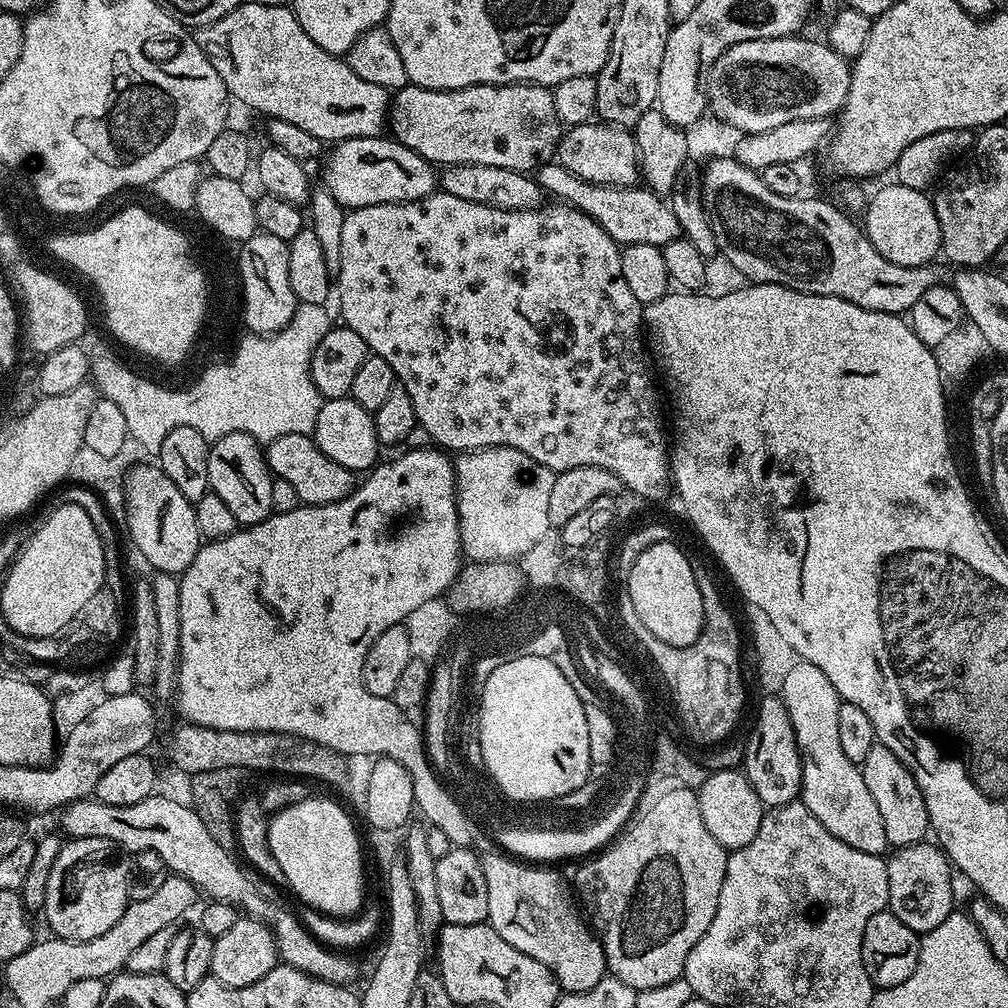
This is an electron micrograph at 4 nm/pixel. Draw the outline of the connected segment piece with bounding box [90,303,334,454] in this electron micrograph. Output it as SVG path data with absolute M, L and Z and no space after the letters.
M297 303L296 312L286 328L271 334L245 335L245 340L237 346L232 356L232 364L216 364L206 369L189 388L163 388L144 376L135 376L112 356L100 356L97 360L95 357L91 361L90 380L103 399L114 402L114 406L122 410L129 437L152 454L159 453L162 441L170 430L174 430L174 426L194 426L194 430L198 430L198 434L210 442L235 432L245 432L261 442L282 438L282 434L311 436L314 422L318 422L322 397L312 381L310 362L318 342L322 342L322 338L326 338L334 326L334 320L328 317L328 310L323 304Z

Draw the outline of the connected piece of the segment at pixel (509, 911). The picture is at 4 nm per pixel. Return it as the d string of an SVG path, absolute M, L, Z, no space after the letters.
M503 851L483 853L480 856L480 865L486 874L486 894L488 895L487 923L514 950L542 962L546 970L554 974L557 984L564 992L585 992L594 986L607 973L604 947L600 938L590 927L589 921L582 915L578 907L577 897L573 889L555 872L552 866L533 866L528 862L521 862Z

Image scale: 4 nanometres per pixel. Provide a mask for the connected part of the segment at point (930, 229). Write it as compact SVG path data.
M889 182L885 188L869 195L863 209L862 227L874 250L898 266L922 266L933 263L941 255L938 214L927 191Z

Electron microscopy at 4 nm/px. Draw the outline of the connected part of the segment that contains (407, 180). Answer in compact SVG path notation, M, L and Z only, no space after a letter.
M379 135L342 140L329 154L324 164L322 184L345 210L403 204L406 200L421 200L437 191L438 172L429 160L402 146L394 138L384 139Z

